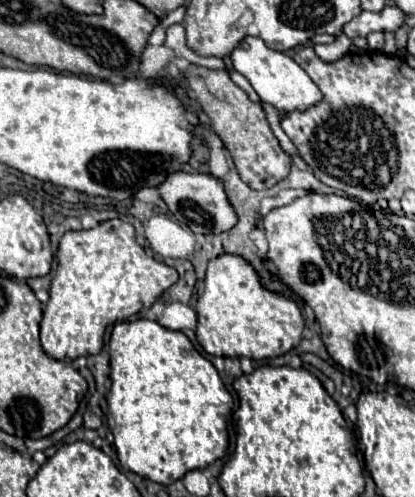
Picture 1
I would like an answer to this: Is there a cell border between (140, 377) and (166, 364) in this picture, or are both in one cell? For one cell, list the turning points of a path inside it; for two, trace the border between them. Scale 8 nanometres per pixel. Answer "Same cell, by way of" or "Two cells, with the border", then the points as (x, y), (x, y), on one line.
Same cell, by way of (155, 372)

